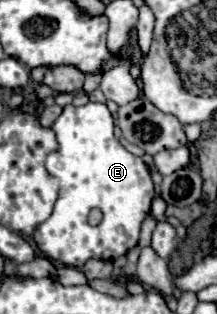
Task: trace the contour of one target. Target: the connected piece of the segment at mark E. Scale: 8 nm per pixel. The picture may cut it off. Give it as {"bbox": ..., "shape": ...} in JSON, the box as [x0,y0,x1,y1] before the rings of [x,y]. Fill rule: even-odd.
{"bbox":[34,102,156,268],"shape":[[[88,102],[84,106],[68,104],[64,106],[62,114],[52,124],[52,128],[56,132],[60,148],[58,152],[48,156],[46,168],[52,176],[60,180],[60,198],[54,206],[52,216],[38,226],[34,234],[36,244],[48,258],[58,260],[66,266],[76,266],[76,268],[80,268],[90,258],[114,260],[118,256],[124,256],[130,248],[138,244],[140,224],[150,214],[150,204],[152,204],[152,198],[156,196],[154,182],[150,178],[150,172],[146,170],[146,164],[142,162],[140,156],[134,156],[118,142],[118,138],[114,136],[114,118],[106,104],[100,104],[100,102]],[[92,208],[100,208],[104,214],[98,226],[88,224],[88,212]]]}

